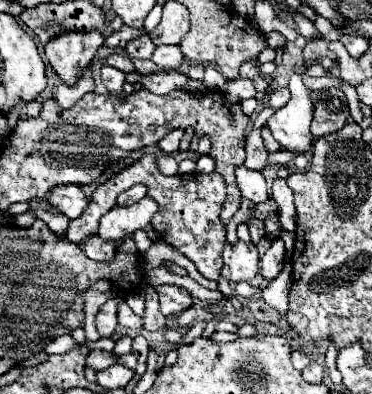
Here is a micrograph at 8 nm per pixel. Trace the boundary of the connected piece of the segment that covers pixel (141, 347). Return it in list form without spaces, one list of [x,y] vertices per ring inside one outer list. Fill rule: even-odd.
[[[138,335],[138,337],[134,337],[134,345],[132,345],[132,351],[136,353],[136,357],[138,357],[138,367],[136,367],[136,373],[138,375],[142,375],[144,371],[146,371],[146,355],[148,355],[148,341],[142,337],[142,335]]]

